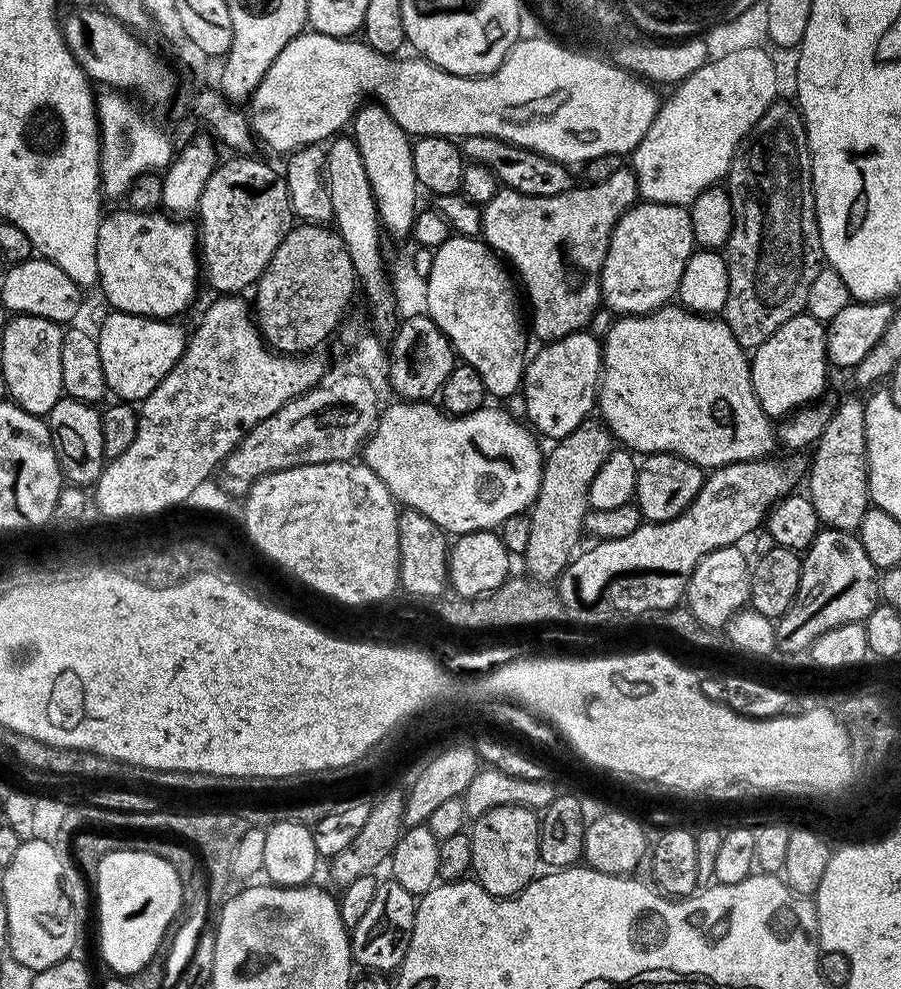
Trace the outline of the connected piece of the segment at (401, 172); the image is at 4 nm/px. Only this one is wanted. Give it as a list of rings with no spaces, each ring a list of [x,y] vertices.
[[[375,102],[365,103],[356,109],[352,118],[350,135],[356,141],[362,154],[362,163],[366,165],[366,178],[370,178],[370,186],[374,190],[376,209],[385,233],[392,236],[407,237],[416,221],[418,205],[416,192],[418,185],[414,174],[414,158],[412,157],[413,141],[407,132],[390,118],[390,114]]]

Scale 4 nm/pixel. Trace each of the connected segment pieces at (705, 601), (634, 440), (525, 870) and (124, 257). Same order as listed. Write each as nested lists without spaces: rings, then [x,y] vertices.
[[[733,546],[706,554],[706,558],[698,562],[689,580],[686,607],[707,629],[723,629],[727,621],[752,599],[752,568],[742,549],[743,547]]]
[[[665,306],[656,312],[647,312],[645,316],[622,316],[613,319],[613,324],[609,326],[608,333],[602,336],[603,345],[603,372],[600,374],[599,382],[599,395],[598,395],[598,416],[602,421],[605,428],[612,433],[613,437],[617,441],[620,440],[625,449],[631,450],[636,454],[651,454],[653,452],[669,452],[672,456],[681,456],[686,458],[690,463],[698,465],[700,468],[705,470],[715,470],[726,466],[727,464],[737,464],[743,460],[762,460],[773,455],[772,451],[778,448],[778,432],[774,427],[773,421],[764,413],[762,406],[758,402],[758,398],[754,394],[754,386],[752,385],[752,365],[749,357],[746,355],[746,350],[740,345],[739,342],[734,338],[734,334],[730,334],[730,326],[723,318],[717,318],[716,316],[699,316],[696,312],[689,312],[687,308],[683,306]]]
[[[513,804],[498,806],[476,819],[471,825],[470,835],[474,846],[472,872],[492,896],[517,896],[531,880],[536,879],[541,867],[538,850],[540,822],[533,809]]]
[[[163,211],[152,212],[112,212],[103,217],[98,230],[98,281],[99,291],[104,291],[106,299],[117,312],[129,312],[135,316],[153,318],[176,318],[192,304],[196,296],[196,275],[202,272],[198,263],[198,232],[180,218],[173,218]]]

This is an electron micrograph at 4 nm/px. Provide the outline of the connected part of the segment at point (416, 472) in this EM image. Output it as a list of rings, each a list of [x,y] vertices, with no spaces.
[[[432,402],[396,403],[400,404],[387,405],[381,411],[376,428],[364,443],[362,463],[382,478],[397,505],[430,518],[448,534],[496,530],[506,518],[531,509],[542,482],[545,453],[540,452],[537,437],[523,423],[491,406],[465,416],[450,416]]]

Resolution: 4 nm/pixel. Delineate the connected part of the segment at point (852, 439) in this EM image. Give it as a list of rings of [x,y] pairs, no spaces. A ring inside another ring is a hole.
[[[848,396],[833,407],[830,422],[826,422],[826,430],[816,439],[812,454],[812,469],[806,472],[806,496],[817,511],[821,525],[839,532],[855,533],[870,507],[866,422],[861,397]]]

